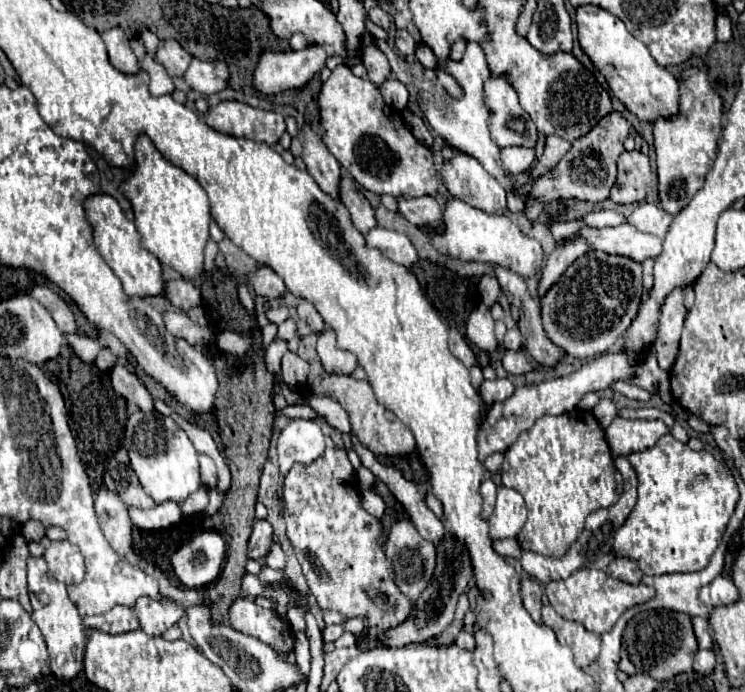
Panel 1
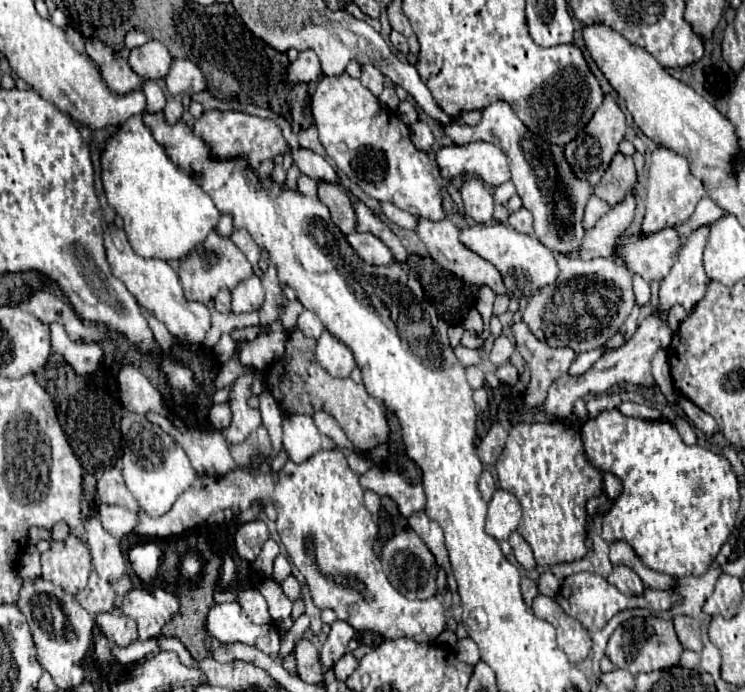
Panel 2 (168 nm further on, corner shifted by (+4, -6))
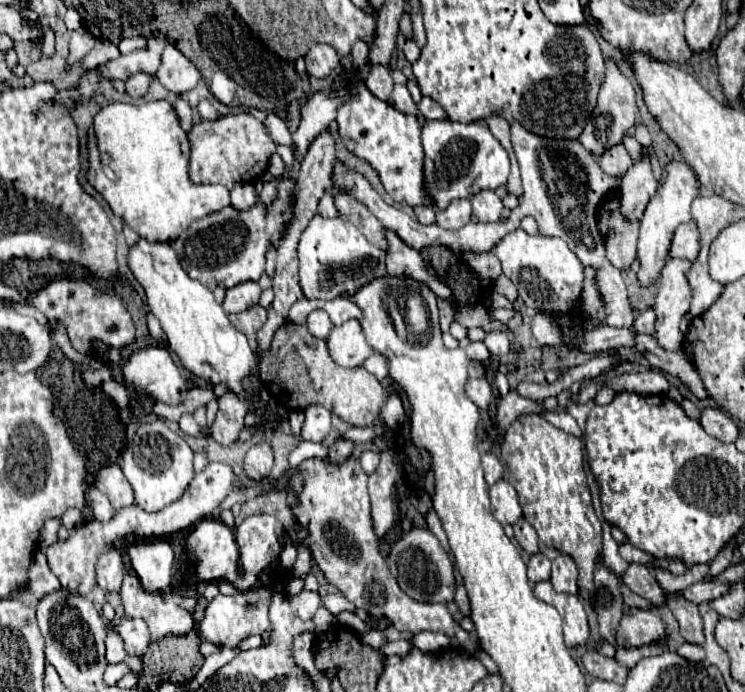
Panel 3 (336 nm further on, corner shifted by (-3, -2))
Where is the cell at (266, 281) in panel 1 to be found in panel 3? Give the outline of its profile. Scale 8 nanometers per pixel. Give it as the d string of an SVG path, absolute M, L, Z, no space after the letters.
M247 280L247 282L241 282L233 288L227 290L227 296L225 296L225 302L223 302L223 310L227 314L239 314L239 312L245 312L249 308L253 308L259 298L261 298L261 286L253 280Z

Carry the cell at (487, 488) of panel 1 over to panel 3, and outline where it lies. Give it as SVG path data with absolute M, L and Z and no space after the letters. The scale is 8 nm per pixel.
M491 452L483 454L481 462L483 462L483 470L485 470L485 480L487 480L489 486L493 486L497 480L501 480L503 464L501 464L501 460L495 454L491 454Z

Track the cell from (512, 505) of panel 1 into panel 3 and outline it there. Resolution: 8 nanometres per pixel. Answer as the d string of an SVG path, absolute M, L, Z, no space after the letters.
M505 480L495 482L489 488L489 496L491 496L491 512L501 526L515 524L521 518L519 496L509 482L505 482Z

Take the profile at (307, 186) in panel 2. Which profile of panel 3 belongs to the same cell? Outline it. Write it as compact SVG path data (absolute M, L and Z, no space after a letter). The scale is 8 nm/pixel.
M327 188L323 198L319 200L319 208L317 208L317 214L321 214L323 218L335 218L337 216L337 210L333 206L333 190Z

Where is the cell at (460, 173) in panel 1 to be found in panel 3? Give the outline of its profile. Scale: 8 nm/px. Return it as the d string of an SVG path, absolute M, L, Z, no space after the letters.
M481 190L479 194L475 194L471 202L473 202L473 214L481 222L497 222L501 218L503 202L493 190Z

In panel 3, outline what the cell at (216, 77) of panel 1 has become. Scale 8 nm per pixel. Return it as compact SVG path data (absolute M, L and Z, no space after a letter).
M167 46L163 64L157 70L157 78L169 92L183 94L197 86L197 82L201 80L201 72L175 46Z

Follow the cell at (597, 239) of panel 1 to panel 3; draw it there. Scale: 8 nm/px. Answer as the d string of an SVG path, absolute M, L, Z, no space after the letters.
M695 222L681 224L673 234L673 242L671 242L671 248L669 248L669 258L683 258L683 260L693 262L697 258L699 248L701 248L701 244L699 244L699 234L697 234Z

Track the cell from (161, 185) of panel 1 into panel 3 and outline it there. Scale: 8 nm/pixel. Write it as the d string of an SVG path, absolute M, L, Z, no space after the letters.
M155 100L155 102L147 102L147 104L141 104L141 106L131 106L131 104L111 104L111 106L105 106L97 116L95 116L95 126L93 126L93 132L95 132L95 142L97 142L97 136L101 136L101 152L99 152L99 146L91 146L91 160L89 160L89 172L87 172L87 178L89 182L95 186L97 192L101 192L101 196L107 200L107 204L111 206L113 214L115 216L121 216L141 238L149 240L149 242L173 242L177 240L187 228L191 222L203 218L203 216L209 216L209 214L215 214L219 210L223 210L225 206L229 206L229 190L225 186L219 186L219 184L195 184L191 178L189 178L189 140L187 140L187 134L185 130L179 126L179 120L177 120L177 114L173 110L173 106L167 102L167 100Z

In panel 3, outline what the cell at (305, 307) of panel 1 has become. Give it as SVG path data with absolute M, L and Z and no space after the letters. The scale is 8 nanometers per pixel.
M313 310L313 312L309 314L309 318L307 318L307 328L309 328L309 332L311 332L313 336L317 336L317 338L327 338L329 332L331 332L331 328L333 328L333 324L331 324L329 316L327 316L323 310Z

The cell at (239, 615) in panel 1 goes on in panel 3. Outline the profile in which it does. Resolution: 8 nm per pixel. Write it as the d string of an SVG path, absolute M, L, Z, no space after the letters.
M253 588L253 590L247 590L247 592L241 592L241 594L235 594L235 596L215 596L207 610L205 610L205 616L201 620L201 636L207 638L209 642L215 642L215 644L223 644L223 646L237 646L241 640L253 636L253 634L259 634L259 636L271 636L271 624L267 620L267 606L269 606L269 596L271 596L271 590L269 588Z

